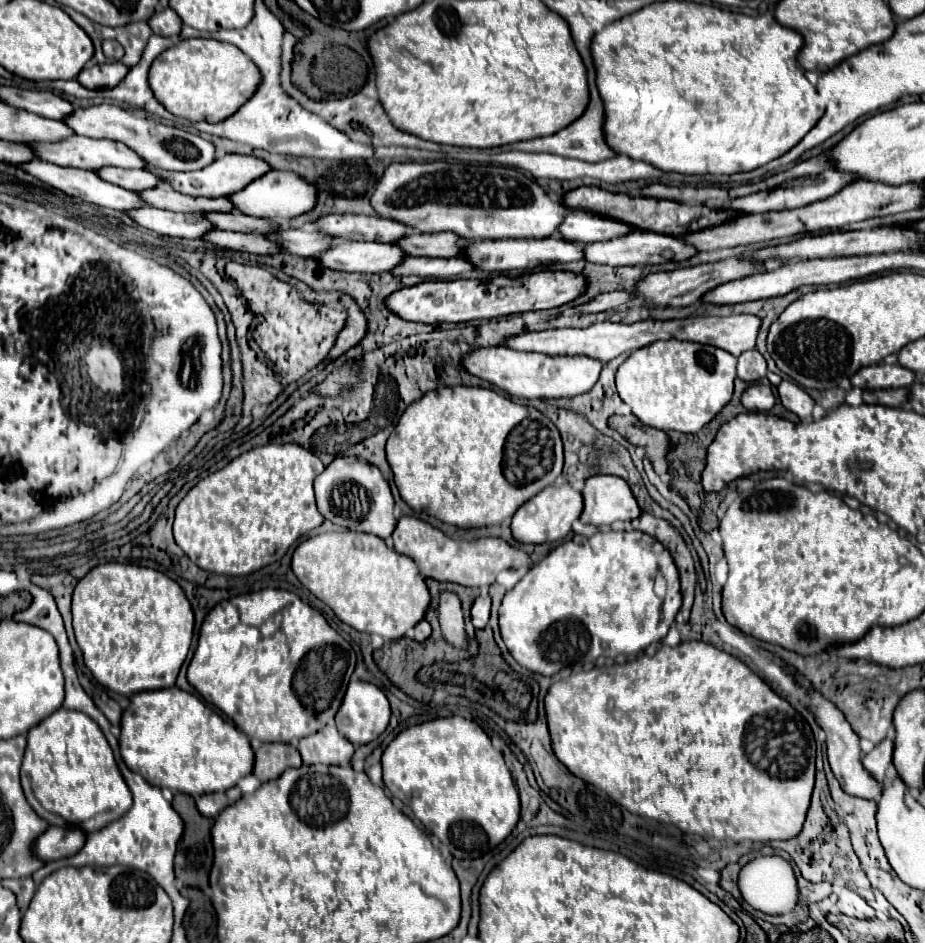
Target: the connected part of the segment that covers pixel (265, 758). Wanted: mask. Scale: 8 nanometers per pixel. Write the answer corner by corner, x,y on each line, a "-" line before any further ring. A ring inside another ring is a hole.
269,742
255,752
253,774
261,782
267,782
281,776
281,772
285,772
287,768
297,768
299,764
301,764
301,754
297,752
295,746
283,742

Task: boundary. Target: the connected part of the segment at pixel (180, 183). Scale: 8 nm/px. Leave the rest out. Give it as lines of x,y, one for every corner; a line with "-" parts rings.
227,154
223,158
217,158
209,168
197,170
197,172
159,172
161,178
171,184
175,190
189,194
189,196
207,196
207,198
219,198
219,196
231,196
233,192
241,192
245,184
257,180
257,176
263,176
269,172
269,164
257,156
245,156
245,154

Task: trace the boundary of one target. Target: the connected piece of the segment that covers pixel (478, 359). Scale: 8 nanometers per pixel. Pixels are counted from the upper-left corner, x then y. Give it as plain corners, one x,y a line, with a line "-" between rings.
505,346
471,348
465,354
465,360
461,362
469,374
499,386
511,396
527,398
527,400
585,394
593,388
593,384
597,384
601,368
603,368
599,360
593,360
589,356
545,356
535,352
517,352

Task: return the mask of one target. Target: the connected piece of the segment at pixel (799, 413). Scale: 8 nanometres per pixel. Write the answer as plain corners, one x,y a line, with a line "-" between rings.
783,380
777,388
779,392
779,398
781,398
781,404
793,412
799,420
809,420
811,418
811,412
813,412
813,406
815,406
815,400
795,382
789,382
789,380

